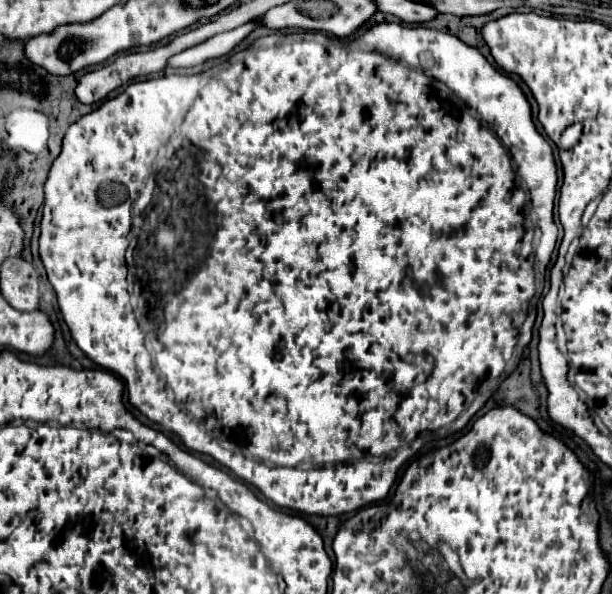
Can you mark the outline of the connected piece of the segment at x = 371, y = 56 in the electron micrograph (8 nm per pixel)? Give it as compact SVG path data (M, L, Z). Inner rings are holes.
M381 23L381 25L377 25L377 27L373 27L373 29L369 29L369 31L367 31L367 33L365 33L365 35L361 35L361 36L358 36L358 37L356 37L356 38L355 38L355 39L354 39L354 40L352 40L352 41L351 41L351 42L349 42L349 43L348 43L348 49L347 49L347 47L346 47L346 46L344 46L344 47L342 47L342 46L343 46L343 45L341 45L341 46L335 46L335 45L321 45L321 43L315 43L315 41L293 41L293 43L287 43L287 45L281 45L281 47L279 47L279 33L277 33L277 34L273 34L273 35L268 35L268 36L265 36L265 37L262 37L262 38L259 38L259 39L257 39L257 40L256 40L256 41L255 41L255 42L254 42L254 43L253 43L253 44L252 44L252 45L250 45L250 47L248 47L248 48L247 48L247 49L245 49L245 50L241 50L241 51L239 51L239 52L237 52L237 53L235 53L235 54L233 54L233 55L232 55L232 56L231 56L231 57L230 57L230 58L229 58L229 60L228 60L228 61L227 61L227 64L226 64L226 65L227 65L227 66L226 66L226 67L225 67L225 68L226 68L226 69L225 69L225 71L224 71L224 70L223 70L223 69L224 69L224 68L223 68L223 66L221 66L221 65L218 65L218 66L217 66L217 65L215 65L215 66L213 66L213 67L212 67L212 68L210 68L210 69L208 69L208 70L207 70L207 71L204 71L204 72L201 72L201 73L199 73L199 74L196 74L196 75L176 75L176 74L170 74L170 75L167 75L167 77L161 77L161 79L149 79L149 81L143 81L143 83L133 83L133 85L129 85L129 87L127 87L127 89L125 89L125 91L123 91L123 93L121 93L121 95L117 95L117 97L115 97L115 99L107 99L107 101L105 101L105 103L103 103L103 105L101 105L101 107L99 107L99 109L97 109L97 111L93 111L93 113L89 113L89 115L85 115L85 117L81 117L81 119L79 119L79 121L77 121L77 123L73 123L73 125L71 125L71 127L69 127L69 131L67 131L67 133L65 133L65 137L63 137L63 149L61 149L61 155L59 155L59 157L57 157L57 159L55 159L55 161L53 161L53 167L51 167L51 171L49 171L49 177L47 177L47 181L45 181L45 207L43 207L43 219L41 219L41 237L39 237L39 255L41 255L41 261L43 261L43 265L45 265L45 269L47 269L47 277L49 277L49 283L51 283L51 285L53 285L53 289L55 289L55 293L57 293L57 301L59 301L59 309L61 309L61 315L63 315L63 319L65 319L65 323L67 323L67 327L69 327L69 331L71 331L71 335L73 335L73 339L75 339L75 343L77 343L77 345L79 345L79 349L81 349L81 351L83 351L83 353L85 353L85 355L87 355L87 357L89 357L89 359L91 359L91 361L95 361L95 363L97 363L97 365L101 365L101 367L105 367L105 369L107 369L107 371L111 371L111 373L115 373L115 375L117 375L117 377L121 377L121 379L123 379L123 381L125 381L125 383L127 383L127 385L125 385L125 387L127 387L127 397L129 397L129 401L131 401L131 405L135 405L135 407L137 407L137 409L139 409L139 411L141 411L141 413L143 413L143 415L147 415L147 417L149 417L149 419L151 419L151 421L155 421L155 423L159 423L159 425L163 425L163 427L165 427L165 431L171 431L171 433L177 433L177 435L179 435L179 437L181 437L181 439L183 439L183 443L185 443L185 445L187 445L187 447L189 447L189 449L193 449L193 451L199 451L199 453L205 453L205 455L211 455L211 457L213 457L213 459L215 459L215 461L219 461L219 464L220 464L220 465L221 465L221 466L222 466L222 467L224 467L224 468L226 468L226 469L227 469L227 470L229 470L229 471L230 471L230 472L231 472L231 473L232 473L232 474L235 474L235 476L236 476L236 477L238 477L238 478L241 478L241 479L243 479L243 481L247 481L247 483L249 483L249 485L253 485L253 487L257 487L257 489L259 489L259 491L261 491L261 493L263 493L263 495L265 495L265 497L267 497L267 499L271 499L271 501L273 501L273 503L275 503L275 505L279 505L279 507L289 507L289 509L295 509L295 511L301 511L301 513L309 513L309 515L325 515L325 517L329 517L329 515L341 515L341 513L349 513L349 511L355 511L355 509L359 509L359 507L363 507L363 505L369 505L369 503L375 503L375 501L381 501L381 499L385 499L385 497L387 497L387 495L389 495L389 489L391 489L391 485L393 485L393 481L395 481L395 475L397 475L397 469L399 469L399 465L403 465L403 463L405 463L405 453L403 453L403 451L401 451L401 453L397 453L397 455L391 455L391 457L387 457L387 455L389 455L389 453L391 453L391 451L395 451L395 449L397 449L397 447L401 447L401 445L403 445L403 443L409 443L409 441L413 441L413 439L415 439L415 437L419 437L419 435L421 435L421 433L425 433L425 431L437 431L437 429L439 429L439 427L443 427L443 425L447 425L447 433L455 433L455 431L459 431L459 429L463 429L463 427L465 427L465 425L467 425L467 423L469 423L469 419L471 419L471 417L473 417L473 415L475 415L475 413L477 413L477 411L479 411L479 409L481 409L481 407L483 407L483 403L486 403L486 402L487 402L487 400L488 400L488 399L489 399L489 398L490 398L490 397L491 397L491 396L492 396L492 395L493 395L493 393L494 393L494 391L495 391L495 390L496 390L496 389L497 389L497 388L498 388L498 387L499 387L499 386L500 386L500 384L501 384L501 382L502 382L502 381L504 381L504 380L505 380L505 379L506 379L506 378L507 378L507 377L508 377L508 376L509 376L509 375L510 375L510 374L511 374L511 373L512 373L512 372L513 372L513 371L514 371L514 370L515 370L515 369L516 369L516 368L517 368L517 366L518 366L518 363L519 363L519 361L520 361L520 360L521 360L521 358L522 358L522 355L523 355L523 351L524 351L524 350L525 350L525 348L526 348L526 347L527 347L527 346L528 346L528 345L529 345L529 343L530 343L530 342L531 342L531 340L532 340L532 333L533 333L533 327L534 327L534 323L535 323L535 320L536 320L536 316L537 316L537 311L536 311L536 304L537 304L537 303L538 303L538 300L539 300L539 298L540 298L540 296L541 296L541 294L540 294L540 293L538 293L538 292L543 292L543 289L544 289L544 282L545 282L545 280L544 280L544 275L545 275L545 270L546 270L546 267L547 267L547 263L549 263L549 257L551 257L551 255L552 255L552 253L553 253L553 250L554 250L554 248L555 248L555 244L556 244L556 241L557 241L557 225L555 225L555 223L553 223L553 199L555 199L555 185L557 185L557 181L555 181L555 177L557 177L557 169L555 169L555 159L553 159L553 149L551 149L551 145L550 145L550 143L549 143L549 142L547 142L547 141L546 141L546 139L545 139L545 138L544 138L544 137L541 137L541 135L539 135L539 133L537 133L537 129L535 129L535 125L533 125L533 119L532 119L532 114L531 114L531 107L529 107L529 101L527 101L527 99L525 99L525 95L523 95L523 91L521 91L521 89L519 89L519 85L517 85L517 83L515 83L515 81L513 81L513 79L509 79L509 77L505 77L505 75L501 75L501 73L499 73L499 71L497 71L497 69L495 69L495 67L493 67L493 65L491 65L491 63L489 63L489 61L487 61L487 59L485 59L485 57L483 57L483 55L481 55L481 53L479 53L479 51L477 51L477 49L475 49L475 47L469 47L469 45L465 45L465 43L463 43L463 41L461 41L461 39L457 39L457 37L455 37L455 35L451 35L451 33L441 33L441 31L433 31L433 29L427 29L427 27L407 27L407 25L399 25L399 23ZM429 77L433 77L433 79L439 79L439 81L443 81L443 83L445 83L445 85L447 85L447 87L449 87L449 89L451 89L451 91L453 91L453 93L451 93L451 91L449 91L449 89L441 89L441 91L439 91L439 93L435 93L435 91L433 91L433 87L431 87L431 79L429 79ZM467 107L475 107L475 111L481 111L481 116L480 116L480 115L479 115L479 113L478 113L478 116L479 116L479 117L483 117L483 121L487 121L487 123L489 123L489 125L491 125L491 127L495 127L495 133L497 133L497 137L499 137L499 139L501 139L501 141L503 141L503 143L502 143L502 144L503 144L503 145L501 145L501 141L499 141L499 139L497 139L497 137L495 137L495 135L493 135L493 133L491 133L491 131L489 131L489 129L485 129L485 127L483 127L483 125L481 125L481 121L477 121L477 119L475 119L475 117L473 117L473 115L471 115L471 113L469 113L469 109L467 109ZM187 142L190 142L190 143L191 143L191 145L193 145L193 143L195 143L195 149L199 149L199 163L195 163L195 161L193 161L193 159L191 159L191 157L189 157L189 155L191 155L191 145L189 145L189 143L187 143ZM503 147L505 147L505 149L509 149L509 153L511 153L511 157L513 157L513 161L515 161L515 171L517 171L517 173L519 173L519 176L518 176L518 177L517 177L517 178L520 178L520 177L523 177L523 179L521 179L521 180L522 180L522 181L515 181L515 173L513 173L513 167L511 167L511 161L509 161L509 157L507 157L507 151L505 151L505 149L503 149ZM151 181L153 181L153 189L151 189L151 195L153 195L153 197L151 197L151 201L149 201L149 203L147 203L147 205L145 205L145 209L141 209L141 213L139 213L139 219L137 219L137 221L135 221L135 219L133 219L133 203L135 203L135 201L137 201L137 199L135 199L135 197L139 197L139 195L143 195L143 191L145 191L145 189L147 189L147 187L149 187L149 183L151 183ZM529 223L530 223L530 224L531 224L531 225L532 225L532 227L533 227L533 229L534 229L534 230L535 230L535 228L538 228L538 229L540 229L540 231L541 231L541 238L540 238L540 242L539 242L539 245L538 245L538 246L537 246L537 247L535 247L535 248L534 248L534 247L533 247L533 245L532 245L532 241L531 241L531 237L533 237L533 235L527 235L527 227L529 227ZM163 259L175 259L175 273L171 273L171 281L167 281L167 277L169 277L169 273L167 273L167 271L165 271L165 263L163 263ZM441 281L451 281L451 289L453 289L453 291L449 291L449 289L445 289L445 287L443 287L443 285L441 285ZM130 293L131 293L131 297L137 297L137 299L139 299L139 305L134 305L134 304L133 304L133 303L132 303L132 301L131 301L131 300L130 300Z

